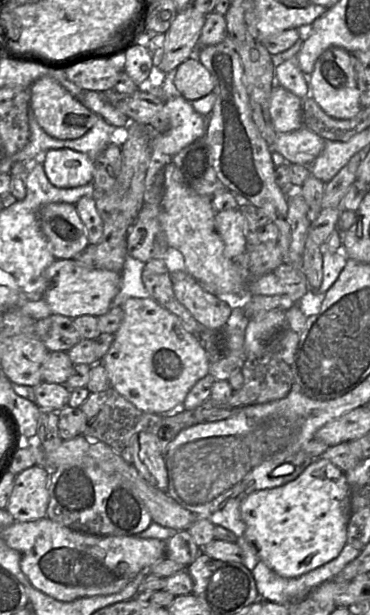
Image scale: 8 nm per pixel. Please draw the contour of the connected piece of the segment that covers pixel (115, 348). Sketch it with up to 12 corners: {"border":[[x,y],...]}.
{"border":[[150,297],[121,302],[101,360],[111,387],[162,414],[208,374],[200,341]]}

